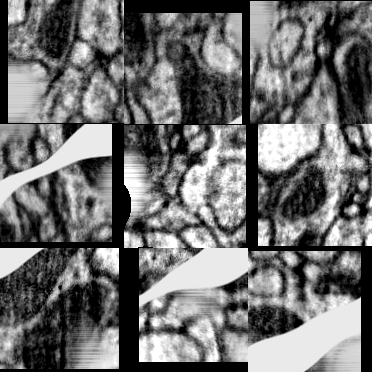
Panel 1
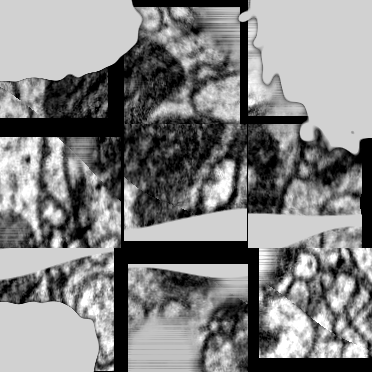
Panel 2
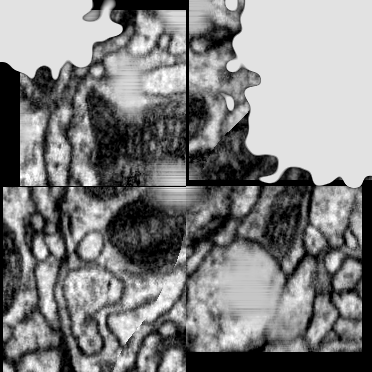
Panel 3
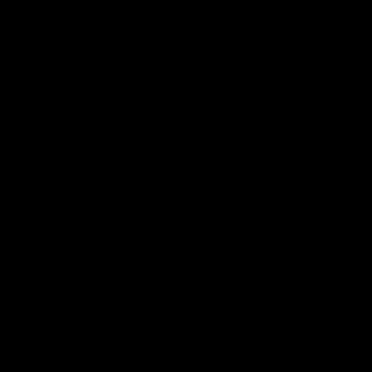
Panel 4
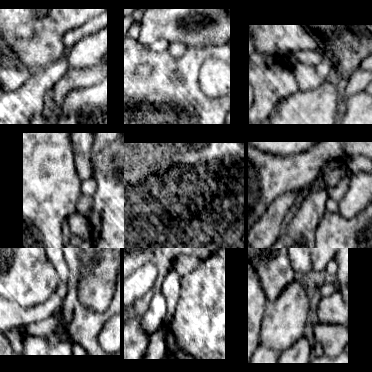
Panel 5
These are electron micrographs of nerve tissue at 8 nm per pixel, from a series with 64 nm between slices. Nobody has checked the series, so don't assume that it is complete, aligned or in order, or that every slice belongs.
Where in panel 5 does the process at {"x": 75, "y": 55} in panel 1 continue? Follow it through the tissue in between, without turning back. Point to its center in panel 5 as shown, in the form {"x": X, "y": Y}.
{"x": 299, "y": 251}

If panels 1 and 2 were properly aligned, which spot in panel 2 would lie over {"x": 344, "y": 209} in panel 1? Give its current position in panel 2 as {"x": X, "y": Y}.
{"x": 296, "y": 168}

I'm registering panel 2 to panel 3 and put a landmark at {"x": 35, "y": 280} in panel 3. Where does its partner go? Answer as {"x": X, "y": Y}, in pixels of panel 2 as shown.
{"x": 50, "y": 294}

